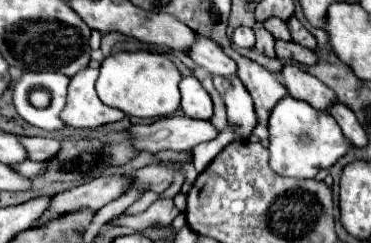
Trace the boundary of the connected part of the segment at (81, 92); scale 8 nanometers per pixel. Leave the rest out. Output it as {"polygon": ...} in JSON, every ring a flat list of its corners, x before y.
{"polygon":[[83,69,79,75,71,78,67,105,61,111,61,117,71,127,99,127,103,123,113,123,125,117,123,111,101,103,95,93,95,81,99,77,99,69]]}

